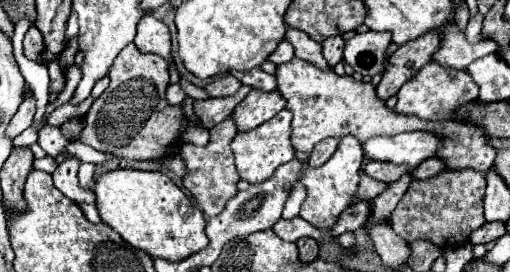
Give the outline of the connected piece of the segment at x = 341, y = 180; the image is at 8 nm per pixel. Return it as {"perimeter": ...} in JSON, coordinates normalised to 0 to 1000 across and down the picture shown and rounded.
{"perimeter":[[[675,500],[667,515],[663,551],[651,566],[643,596],[635,596],[624,618],[600,610],[588,640],[588,676],[596,676],[600,691],[600,735],[592,743],[584,794],[608,816],[612,831],[620,831],[624,846],[647,846],[651,824],[663,809],[663,794],[690,750],[698,721],[702,669],[706,669],[702,625],[710,610],[710,581],[714,581],[714,559],[706,544],[706,522],[694,500]]]}

